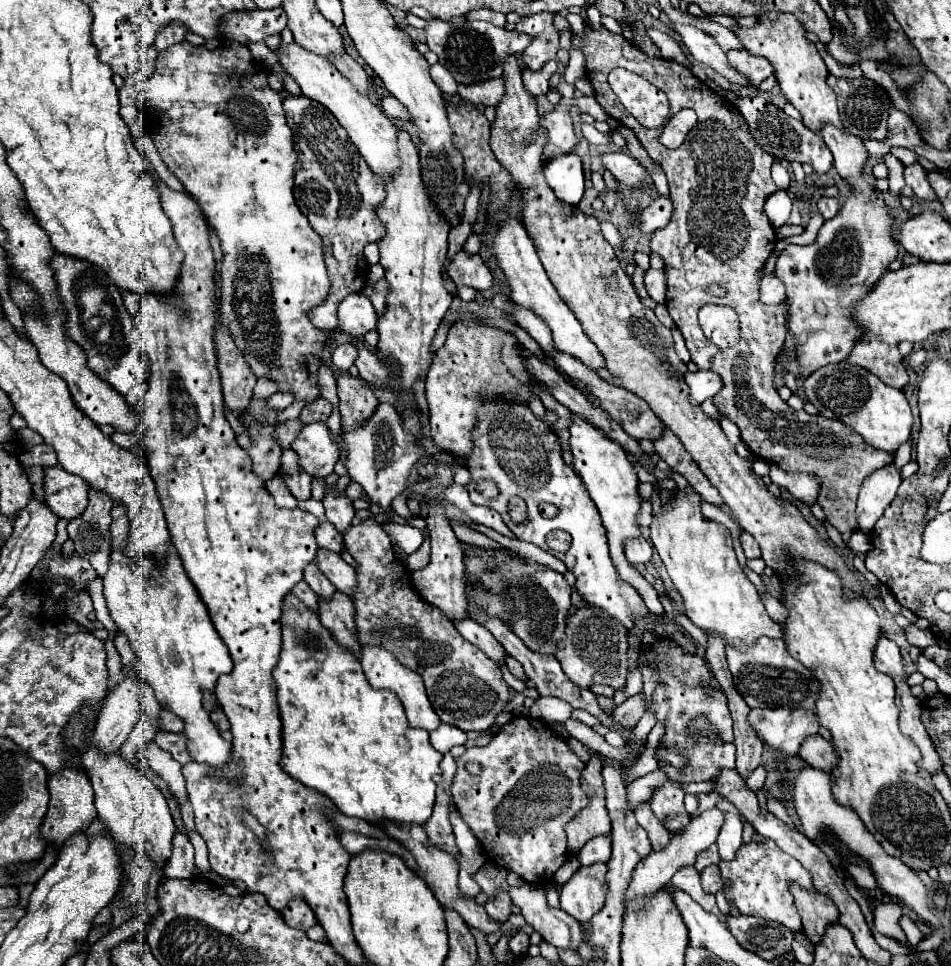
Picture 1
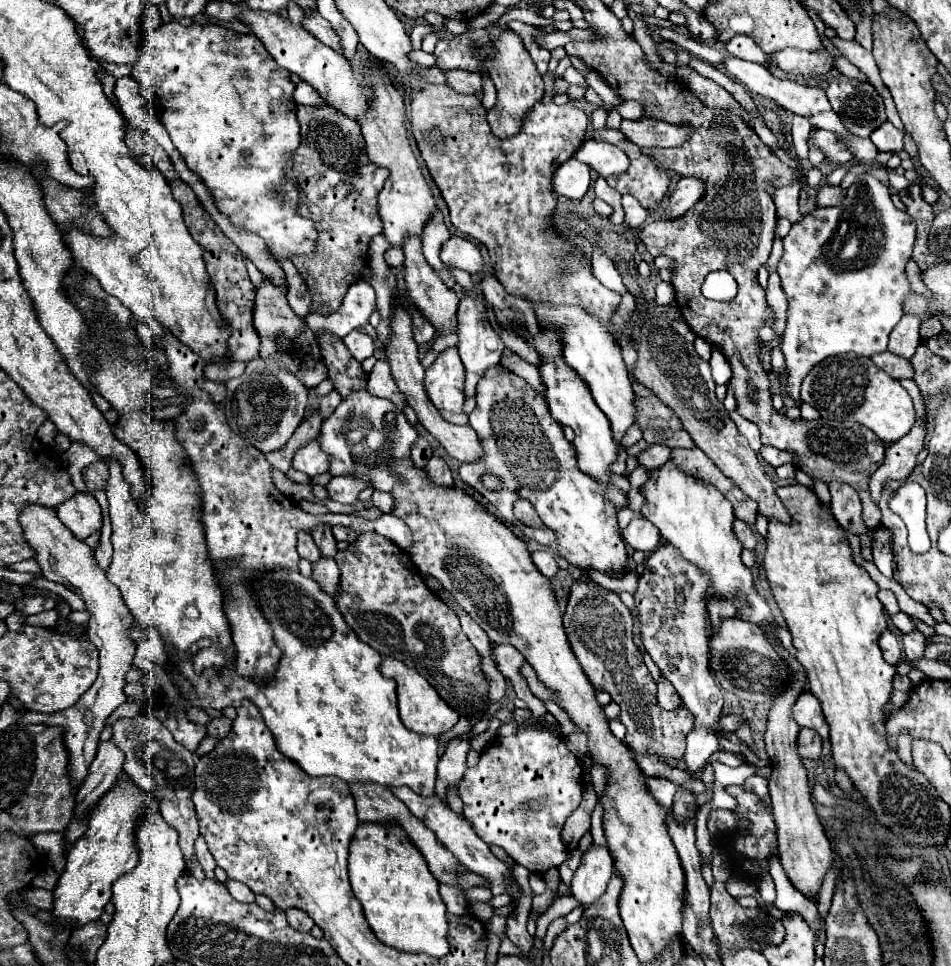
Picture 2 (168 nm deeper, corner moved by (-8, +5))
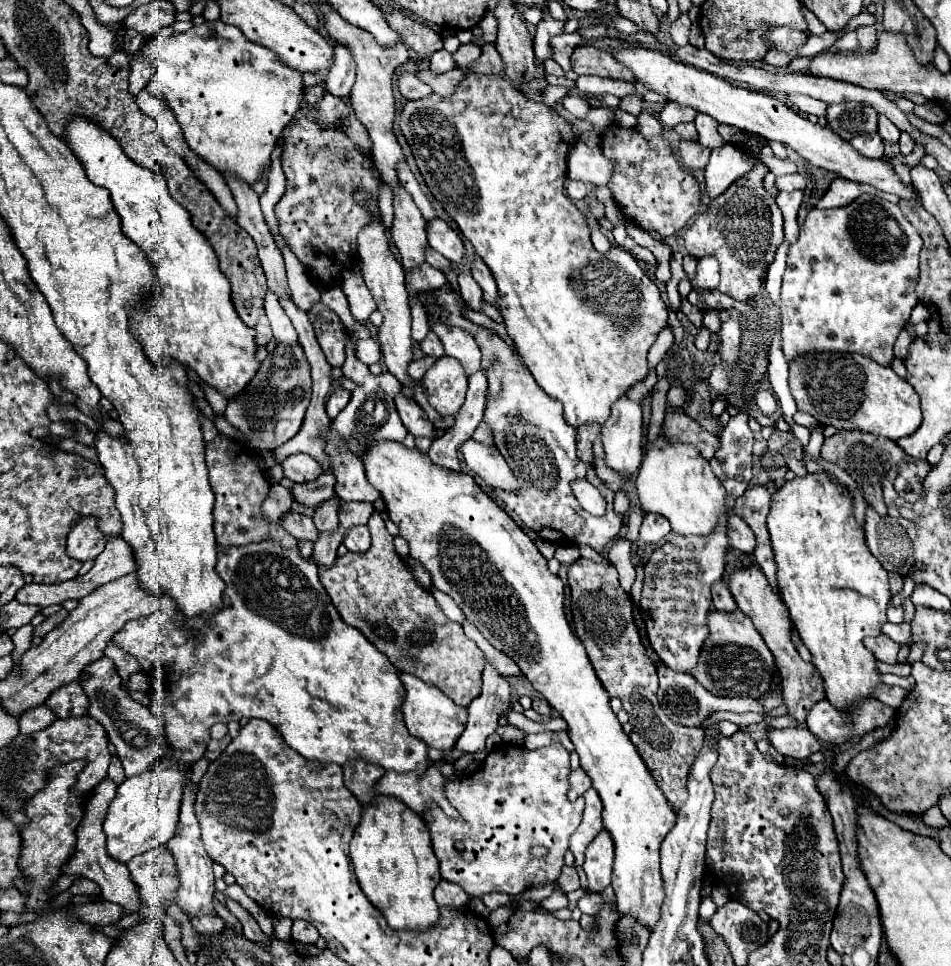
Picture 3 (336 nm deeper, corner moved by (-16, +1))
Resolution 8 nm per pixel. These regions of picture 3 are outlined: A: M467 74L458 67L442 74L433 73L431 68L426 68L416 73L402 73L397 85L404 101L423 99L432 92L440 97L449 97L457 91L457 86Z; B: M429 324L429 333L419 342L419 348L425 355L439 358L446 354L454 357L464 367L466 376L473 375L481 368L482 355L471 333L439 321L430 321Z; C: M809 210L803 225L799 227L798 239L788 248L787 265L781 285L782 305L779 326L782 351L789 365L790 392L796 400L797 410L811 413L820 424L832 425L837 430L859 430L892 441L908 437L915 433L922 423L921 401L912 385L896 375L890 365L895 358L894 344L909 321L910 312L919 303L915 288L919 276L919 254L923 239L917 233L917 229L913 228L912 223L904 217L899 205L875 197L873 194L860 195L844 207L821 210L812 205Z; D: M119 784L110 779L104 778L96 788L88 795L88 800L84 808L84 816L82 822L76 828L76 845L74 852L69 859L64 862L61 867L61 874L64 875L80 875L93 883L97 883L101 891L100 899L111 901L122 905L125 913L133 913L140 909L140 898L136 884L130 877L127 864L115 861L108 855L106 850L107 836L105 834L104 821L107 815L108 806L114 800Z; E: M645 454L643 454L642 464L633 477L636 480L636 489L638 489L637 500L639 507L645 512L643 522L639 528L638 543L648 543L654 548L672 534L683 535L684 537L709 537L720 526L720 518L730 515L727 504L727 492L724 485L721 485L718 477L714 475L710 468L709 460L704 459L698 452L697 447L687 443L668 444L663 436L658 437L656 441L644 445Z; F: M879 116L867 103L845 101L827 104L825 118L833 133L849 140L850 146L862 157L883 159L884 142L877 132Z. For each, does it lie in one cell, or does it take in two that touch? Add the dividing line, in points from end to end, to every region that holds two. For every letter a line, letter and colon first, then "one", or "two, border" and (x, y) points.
A: two, border (414, 75), (418, 76), (432, 91)
B: two, border (430, 330), (439, 338), (445, 353)
C: two, border (788, 362), (815, 351), (851, 351), (868, 356), (883, 366), (890, 367)
D: one
E: two, border (645, 512), (661, 514), (669, 523), (672, 533)
F: two, border (876, 132), (859, 132), (848, 139)

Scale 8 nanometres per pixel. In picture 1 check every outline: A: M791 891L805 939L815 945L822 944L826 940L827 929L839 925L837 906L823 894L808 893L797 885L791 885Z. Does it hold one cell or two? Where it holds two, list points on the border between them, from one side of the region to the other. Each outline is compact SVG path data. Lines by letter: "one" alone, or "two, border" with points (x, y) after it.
A: one

